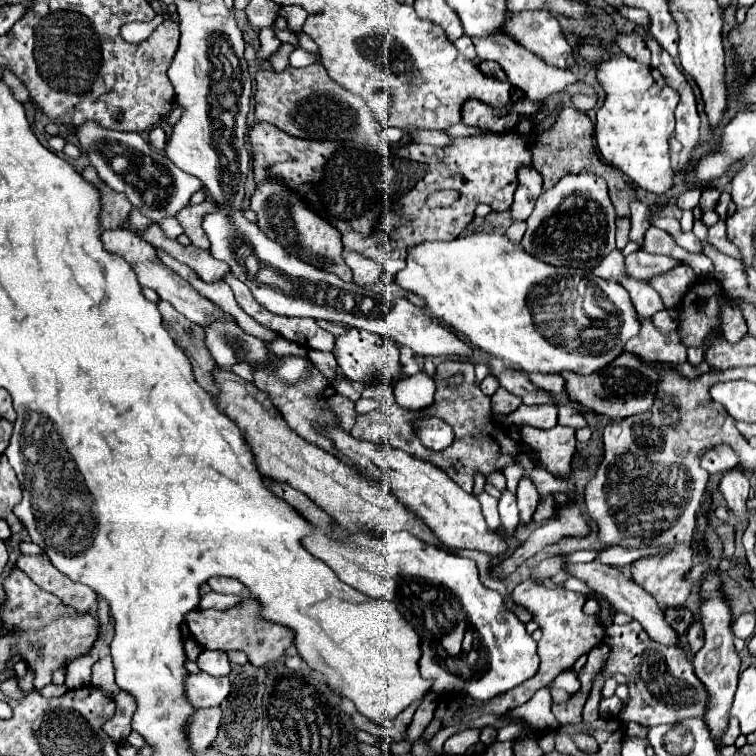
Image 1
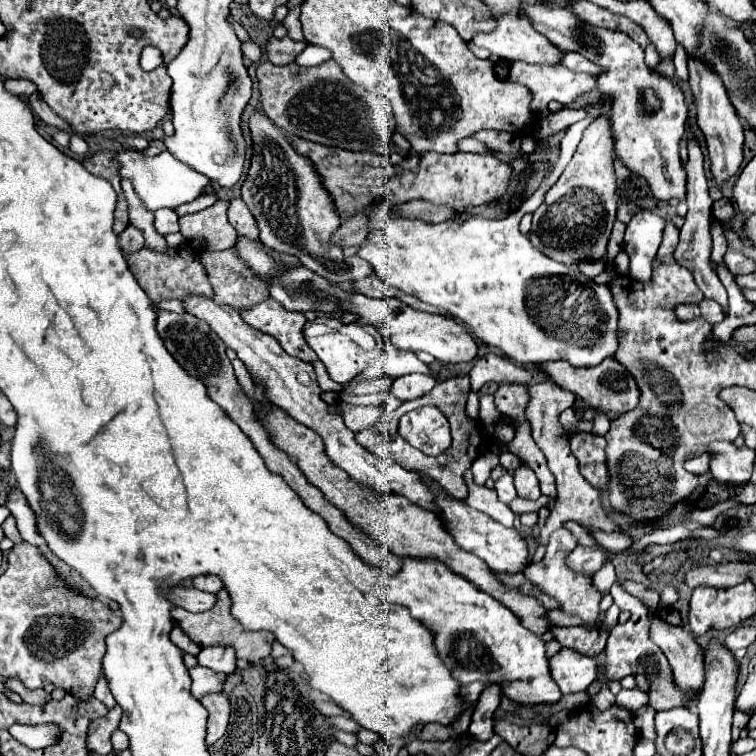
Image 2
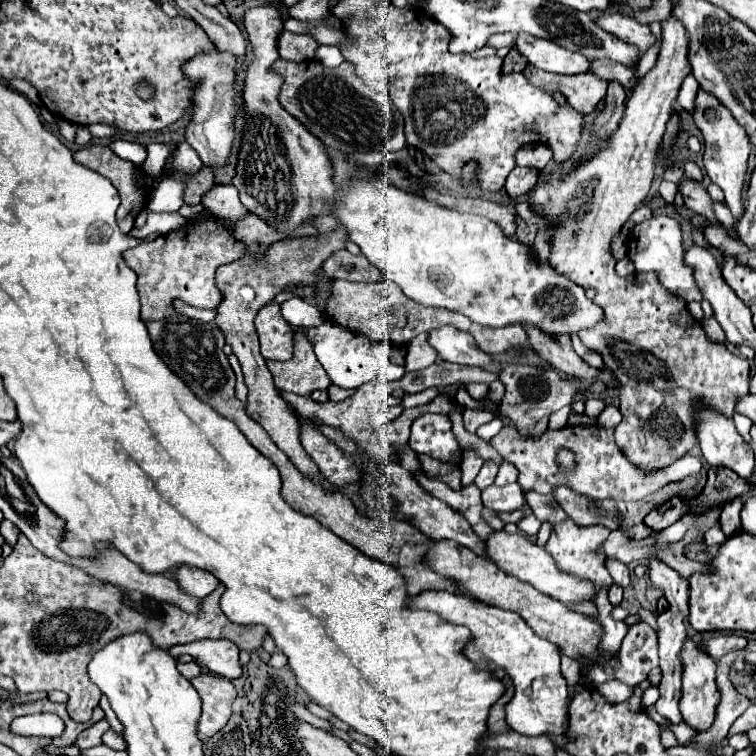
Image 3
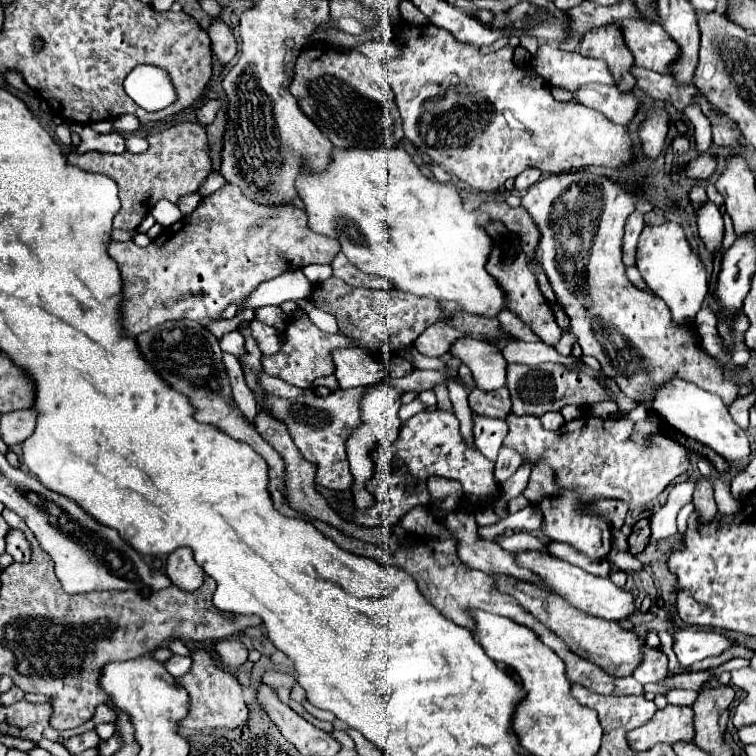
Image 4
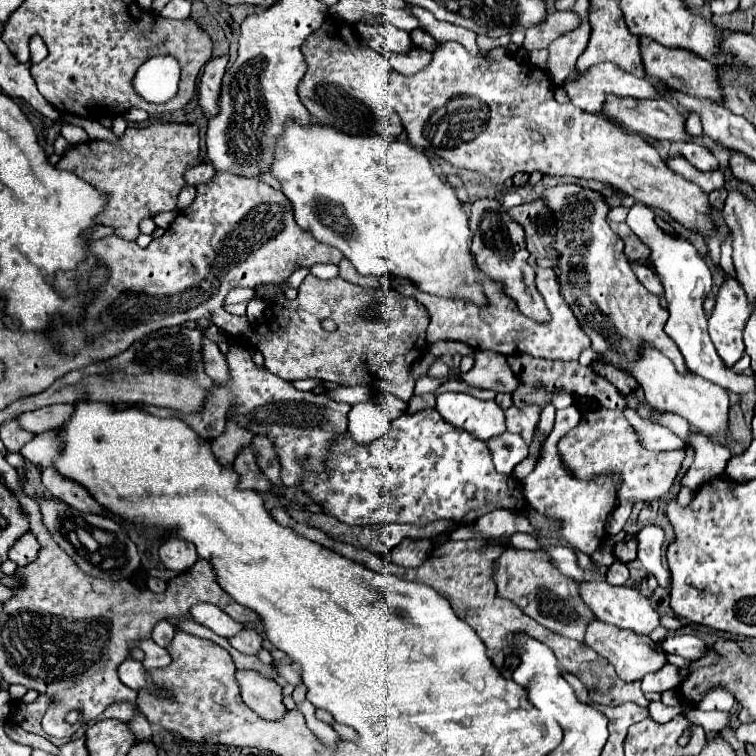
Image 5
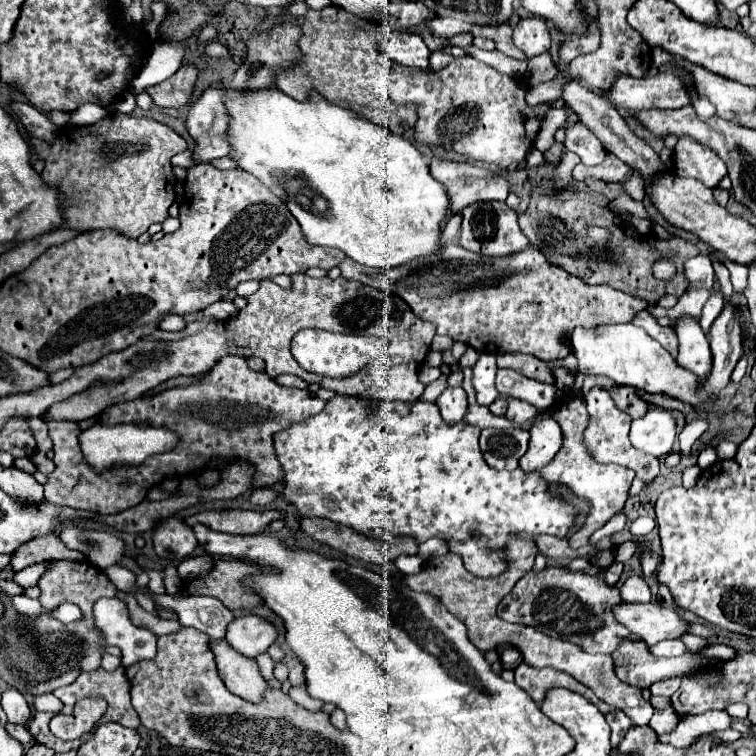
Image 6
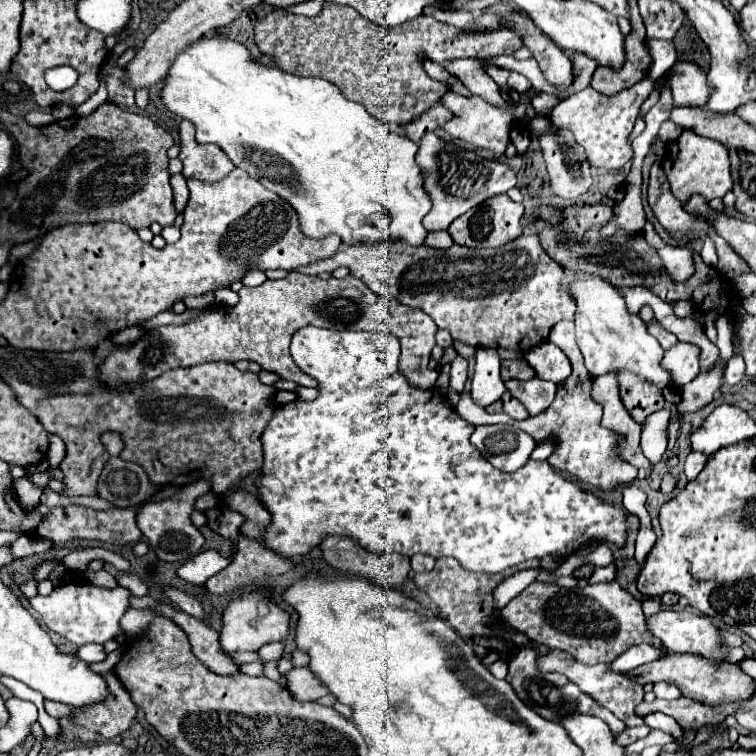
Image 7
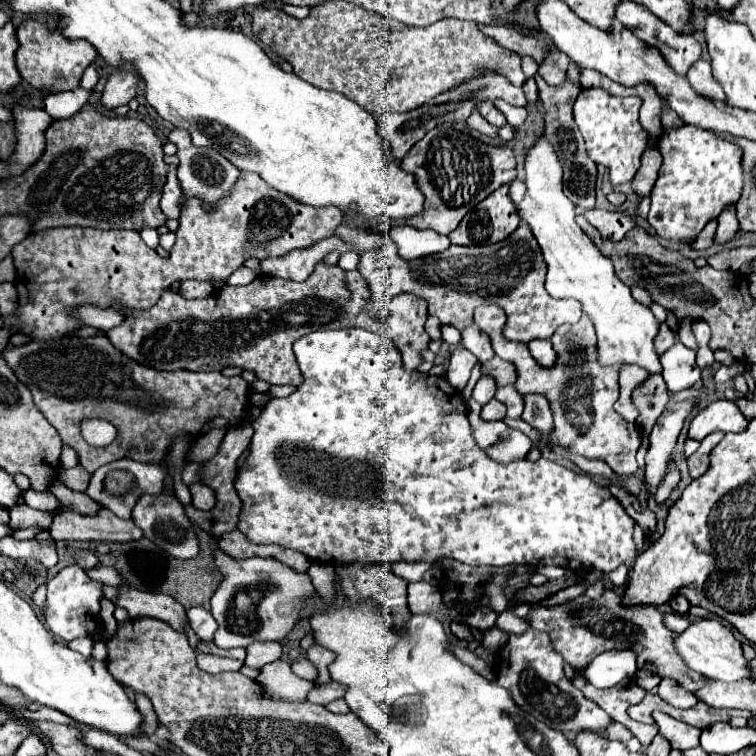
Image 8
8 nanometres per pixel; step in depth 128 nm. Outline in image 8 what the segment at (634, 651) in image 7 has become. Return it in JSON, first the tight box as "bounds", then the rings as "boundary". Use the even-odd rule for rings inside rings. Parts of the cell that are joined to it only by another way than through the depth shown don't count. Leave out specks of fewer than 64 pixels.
{"bounds":[578,650,636,688],"boundary":[[[614,650],[614,652],[598,654],[594,662],[590,662],[578,672],[592,686],[610,688],[636,674],[636,654],[630,654],[630,650]]]}

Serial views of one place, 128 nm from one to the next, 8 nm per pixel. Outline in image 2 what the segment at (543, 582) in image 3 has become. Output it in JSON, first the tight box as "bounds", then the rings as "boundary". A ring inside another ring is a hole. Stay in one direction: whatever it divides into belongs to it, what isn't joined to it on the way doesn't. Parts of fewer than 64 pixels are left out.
{"bounds":[434,492,530,574],"boundary":[[[446,492],[434,494],[434,496],[436,496],[436,502],[438,502],[438,508],[442,510],[442,516],[448,522],[446,528],[450,528],[450,532],[458,540],[458,546],[462,546],[464,550],[470,550],[476,556],[480,556],[494,572],[518,574],[518,572],[526,570],[526,566],[530,564],[530,552],[528,552],[526,540],[514,528],[502,526],[500,522],[492,520],[488,514],[470,508],[464,500],[450,498]]]}

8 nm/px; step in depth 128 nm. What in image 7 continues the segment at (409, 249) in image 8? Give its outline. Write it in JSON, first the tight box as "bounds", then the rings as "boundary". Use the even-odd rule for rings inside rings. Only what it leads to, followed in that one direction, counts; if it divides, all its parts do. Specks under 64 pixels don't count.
{"bounds":[422,230,454,248],"boundary":[[[442,230],[442,232],[428,232],[428,236],[426,236],[426,240],[422,244],[432,246],[432,248],[448,248],[454,242],[452,242],[450,234],[446,230]]]}

